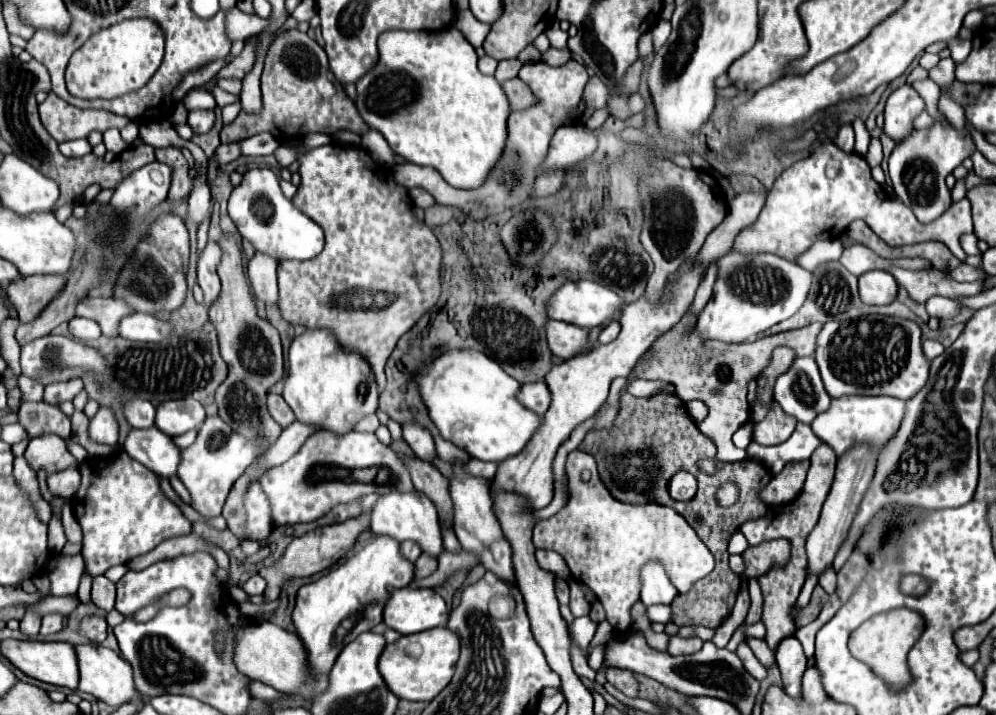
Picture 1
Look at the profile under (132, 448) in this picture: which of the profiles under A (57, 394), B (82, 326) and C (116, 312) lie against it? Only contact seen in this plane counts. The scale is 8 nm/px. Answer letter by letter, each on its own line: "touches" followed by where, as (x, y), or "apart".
A: apart
B: apart
C: apart

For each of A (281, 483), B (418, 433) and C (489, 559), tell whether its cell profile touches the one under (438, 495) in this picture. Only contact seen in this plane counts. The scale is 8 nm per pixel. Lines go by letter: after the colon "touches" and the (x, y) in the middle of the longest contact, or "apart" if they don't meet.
A: touches (408, 471)
B: touches (423, 459)
C: touches (451, 502)

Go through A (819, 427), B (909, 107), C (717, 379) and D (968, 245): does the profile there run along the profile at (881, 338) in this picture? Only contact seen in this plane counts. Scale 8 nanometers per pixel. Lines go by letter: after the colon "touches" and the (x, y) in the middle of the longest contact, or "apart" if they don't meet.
A: touches (870, 395)
B: apart
C: touches (815, 340)
D: apart

